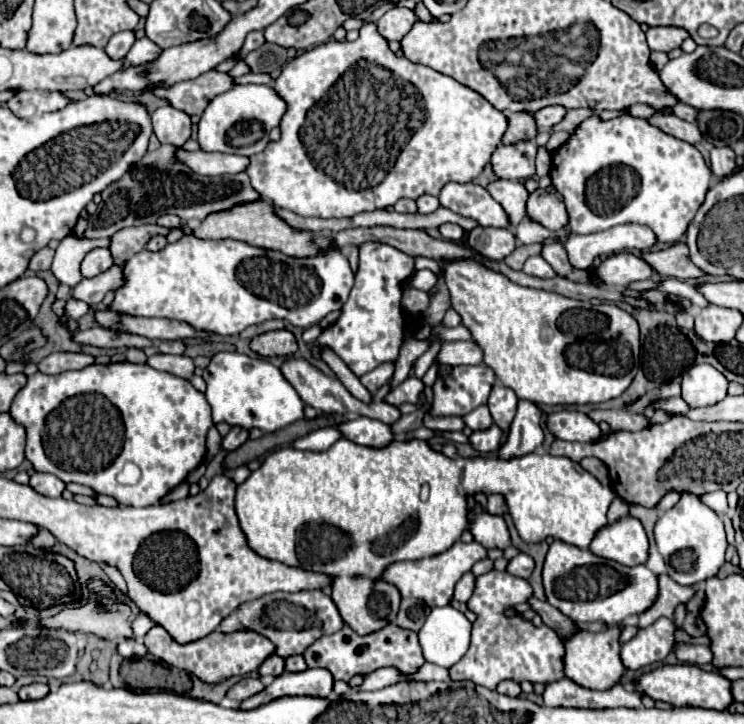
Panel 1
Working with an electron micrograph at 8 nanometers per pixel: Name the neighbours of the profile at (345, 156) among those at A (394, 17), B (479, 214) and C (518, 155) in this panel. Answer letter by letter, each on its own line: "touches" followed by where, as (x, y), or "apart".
A: touches (380, 33)
B: touches (453, 181)
C: touches (494, 151)

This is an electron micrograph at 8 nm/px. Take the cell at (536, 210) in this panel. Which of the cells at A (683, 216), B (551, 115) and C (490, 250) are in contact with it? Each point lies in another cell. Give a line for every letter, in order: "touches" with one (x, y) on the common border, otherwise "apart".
A: touches (564, 203)
B: apart
C: apart

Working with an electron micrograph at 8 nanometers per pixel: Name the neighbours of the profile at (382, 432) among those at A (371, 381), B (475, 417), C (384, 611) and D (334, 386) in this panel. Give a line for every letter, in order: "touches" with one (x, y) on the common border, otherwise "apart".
A: apart
B: apart
C: touches (367, 445)
D: touches (371, 417)

